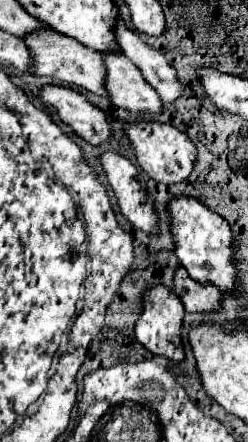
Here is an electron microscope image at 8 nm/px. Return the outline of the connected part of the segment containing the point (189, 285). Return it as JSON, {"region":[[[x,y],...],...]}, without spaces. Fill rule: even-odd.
{"region":[[[184,266],[174,272],[174,292],[182,300],[186,312],[210,312],[220,304],[220,290],[214,284],[200,284],[186,274]]]}

